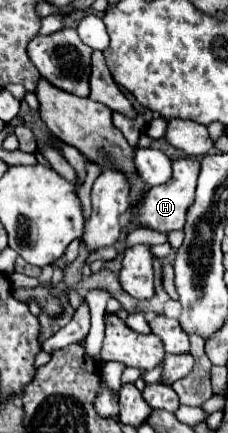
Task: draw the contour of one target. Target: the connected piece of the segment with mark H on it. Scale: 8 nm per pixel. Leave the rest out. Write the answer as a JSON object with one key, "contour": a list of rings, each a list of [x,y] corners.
{"contour":[[[182,156],[182,158],[176,158],[172,162],[172,170],[174,170],[174,174],[166,184],[150,188],[148,194],[144,196],[144,200],[138,206],[134,206],[134,210],[132,210],[132,222],[134,224],[150,226],[150,228],[156,228],[160,232],[182,230],[182,226],[186,224],[186,210],[194,202],[194,190],[196,190],[196,178],[198,178],[200,162]]]}

